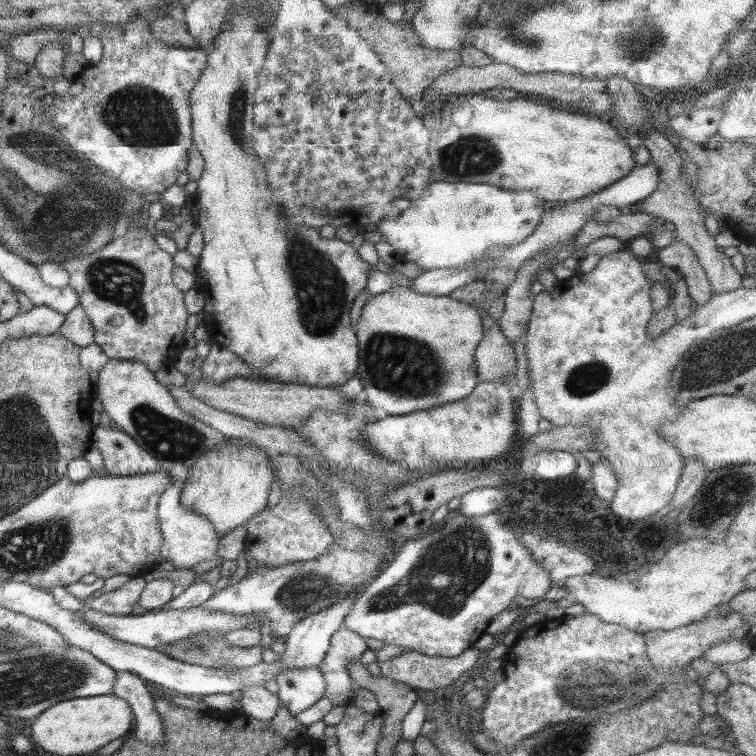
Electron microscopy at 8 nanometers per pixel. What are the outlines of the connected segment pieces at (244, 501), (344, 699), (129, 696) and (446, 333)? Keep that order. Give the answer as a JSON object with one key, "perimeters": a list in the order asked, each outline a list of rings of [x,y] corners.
{"perimeters":[[[[230,439],[215,450],[208,450],[190,467],[180,492],[181,504],[210,520],[222,536],[267,508],[272,483],[274,471],[268,454],[248,441]]],[[[344,626],[332,635],[328,651],[317,667],[326,680],[324,696],[334,706],[344,706],[355,698],[356,688],[346,664],[352,660],[360,661],[366,650],[367,645],[362,637]]],[[[116,671],[116,682],[110,694],[130,704],[136,722],[135,736],[140,742],[146,742],[150,746],[164,744],[162,717],[143,678],[132,672]]],[[[400,283],[386,292],[370,295],[355,326],[359,348],[355,375],[364,385],[365,402],[388,416],[401,416],[466,399],[479,384],[474,350],[484,336],[485,327],[484,317],[478,308],[449,296],[418,294]]]]}

